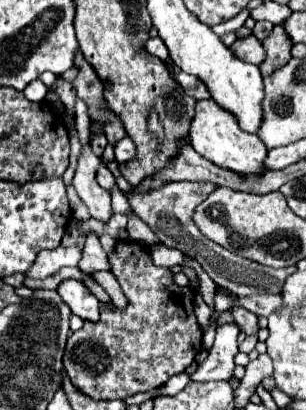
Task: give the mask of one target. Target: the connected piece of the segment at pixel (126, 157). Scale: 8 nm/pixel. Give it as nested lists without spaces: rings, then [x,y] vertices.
[[[122,137],[116,145],[114,145],[114,155],[116,155],[116,161],[118,163],[124,163],[124,161],[130,161],[136,153],[136,147],[132,143],[130,137]]]

